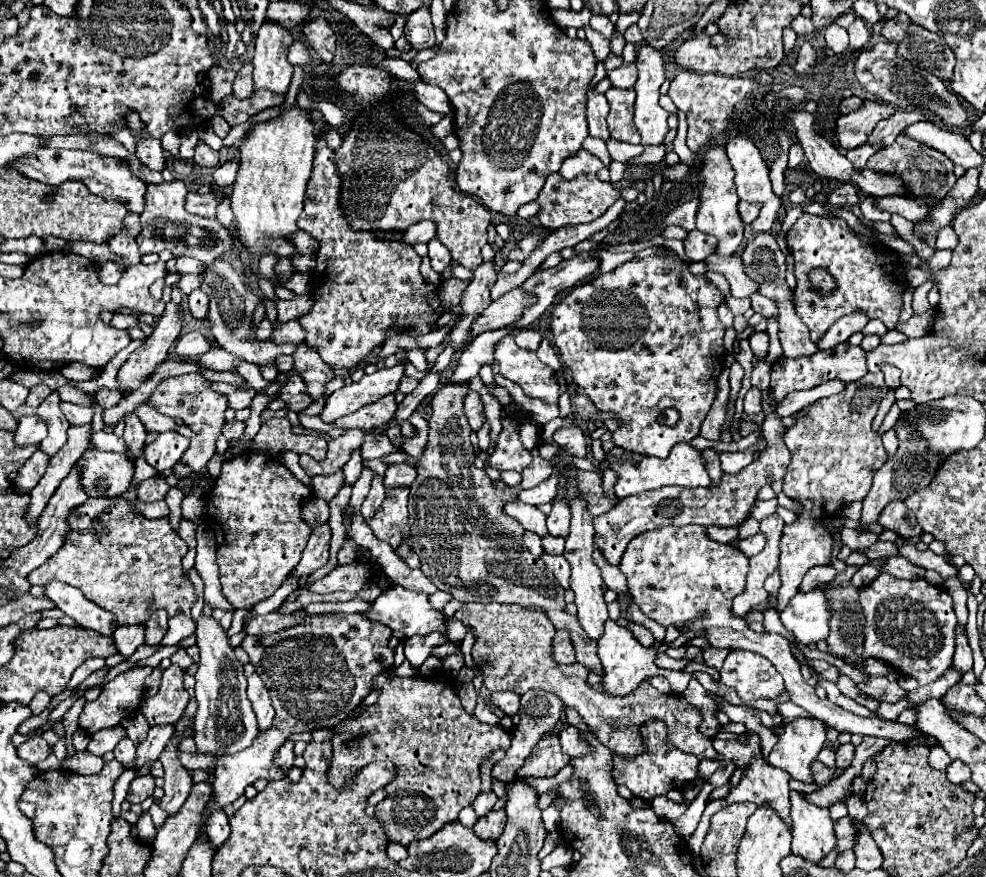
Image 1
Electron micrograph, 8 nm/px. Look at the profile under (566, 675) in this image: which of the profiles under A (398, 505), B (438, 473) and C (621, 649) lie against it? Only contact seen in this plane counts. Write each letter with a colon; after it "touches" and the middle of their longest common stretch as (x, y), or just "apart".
A: apart
B: touches (519, 606)
C: touches (626, 694)

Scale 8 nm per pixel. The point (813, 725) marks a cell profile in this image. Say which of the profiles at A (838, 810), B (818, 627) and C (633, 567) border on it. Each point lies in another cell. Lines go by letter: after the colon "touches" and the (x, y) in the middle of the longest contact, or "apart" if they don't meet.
A: apart
B: apart
C: touches (820, 720)

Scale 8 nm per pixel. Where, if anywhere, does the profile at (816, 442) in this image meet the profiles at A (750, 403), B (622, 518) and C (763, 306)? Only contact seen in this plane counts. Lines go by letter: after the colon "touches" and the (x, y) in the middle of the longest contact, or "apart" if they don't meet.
A: apart
B: touches (788, 451)
C: apart

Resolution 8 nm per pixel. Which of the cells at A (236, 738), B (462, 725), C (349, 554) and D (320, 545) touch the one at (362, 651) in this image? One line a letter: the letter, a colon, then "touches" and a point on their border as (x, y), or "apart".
A: touches (241, 749)
B: touches (376, 676)
C: apart
D: apart

